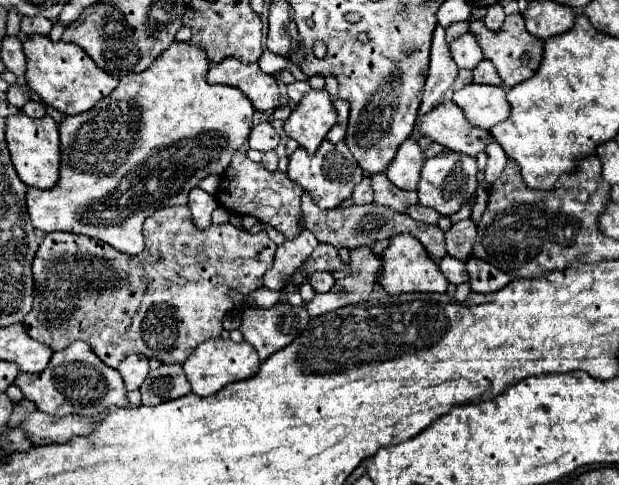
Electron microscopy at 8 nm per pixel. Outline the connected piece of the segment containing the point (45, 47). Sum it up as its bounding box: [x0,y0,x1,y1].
[23,36,117,116]

